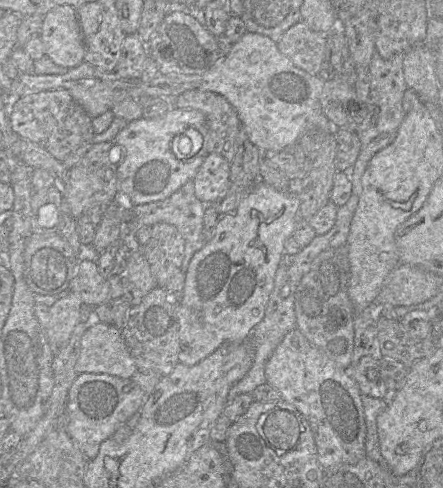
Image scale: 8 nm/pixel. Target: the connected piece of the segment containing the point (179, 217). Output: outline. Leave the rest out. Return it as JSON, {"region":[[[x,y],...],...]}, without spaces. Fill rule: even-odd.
{"region":[[[193,180],[188,181],[178,191],[168,198],[143,205],[123,204],[124,223],[122,223],[122,236],[135,233],[142,226],[152,227],[157,223],[173,225],[181,233],[184,242],[184,257],[181,271],[186,272],[194,254],[206,244],[204,236],[204,213],[206,205],[195,195]]]}

